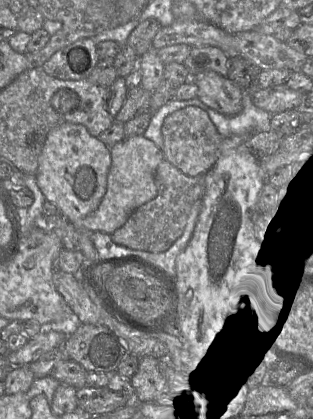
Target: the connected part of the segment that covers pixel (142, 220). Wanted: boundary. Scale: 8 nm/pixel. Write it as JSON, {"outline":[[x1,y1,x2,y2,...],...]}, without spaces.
{"outline":[[163,159,155,172,155,185,156,197,138,207,125,224,111,234,114,243,133,250,160,253,182,235,193,204,202,200,205,193,204,176,188,176]]}

